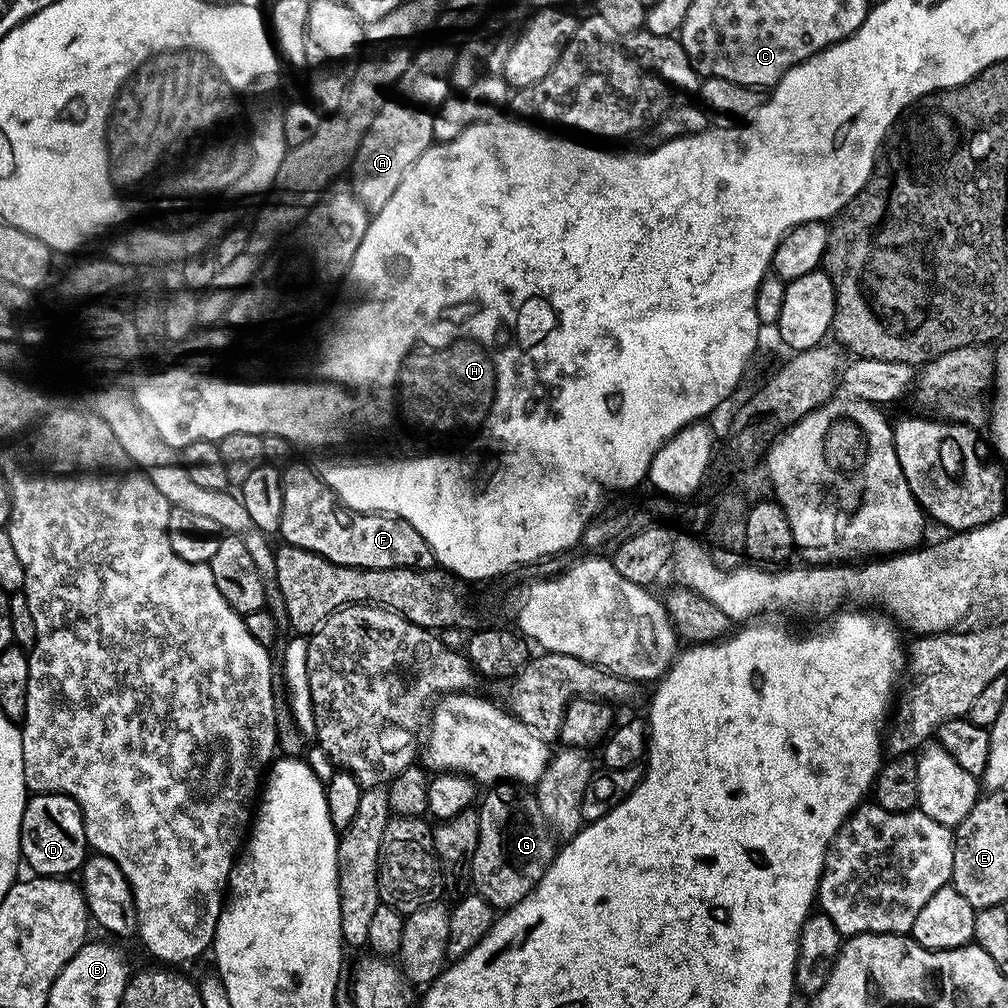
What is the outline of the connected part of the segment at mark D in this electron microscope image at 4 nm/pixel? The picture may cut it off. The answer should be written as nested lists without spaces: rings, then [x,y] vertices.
[[[38,792],[28,797],[20,827],[20,855],[36,876],[68,878],[79,873],[90,855],[84,812],[80,803],[61,792]]]

